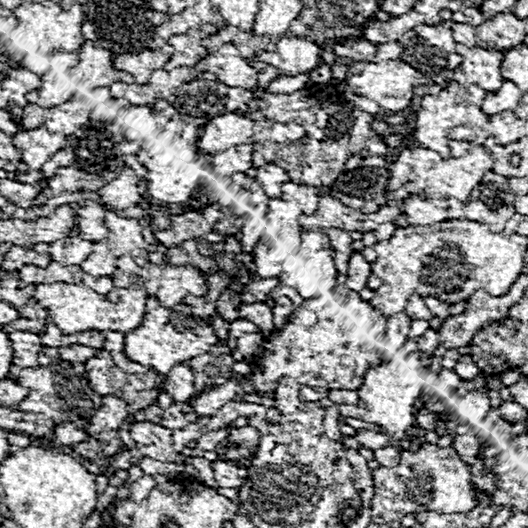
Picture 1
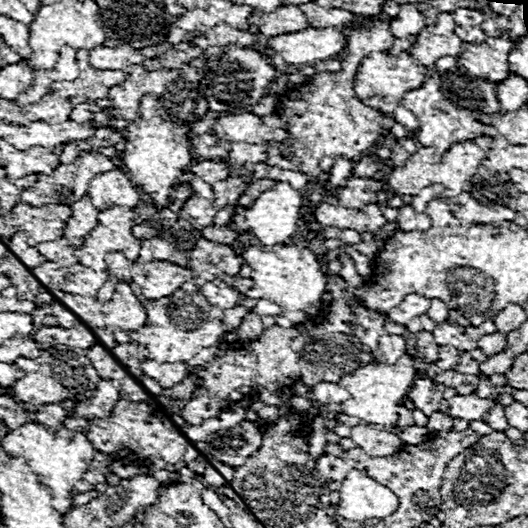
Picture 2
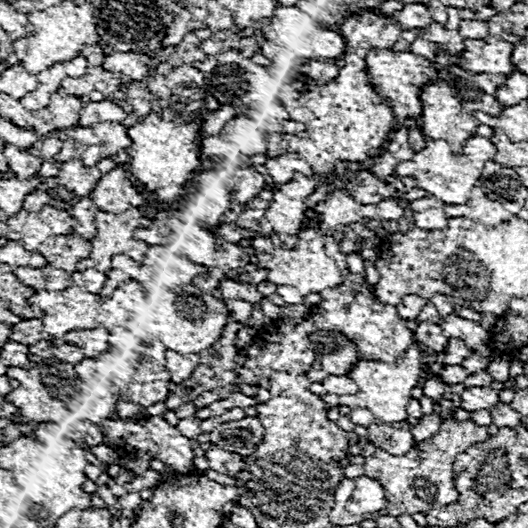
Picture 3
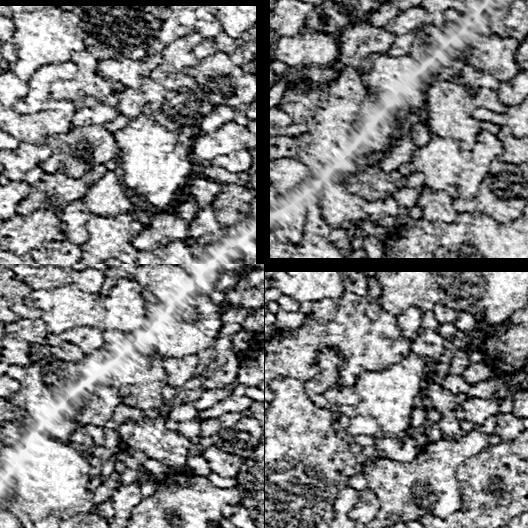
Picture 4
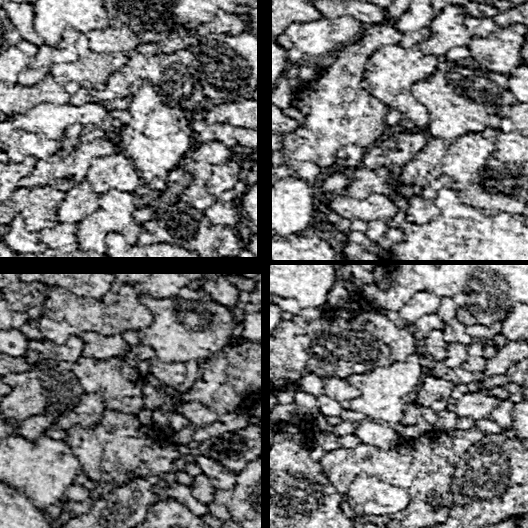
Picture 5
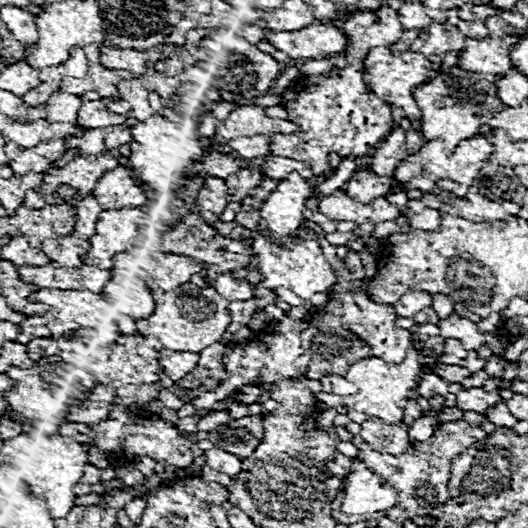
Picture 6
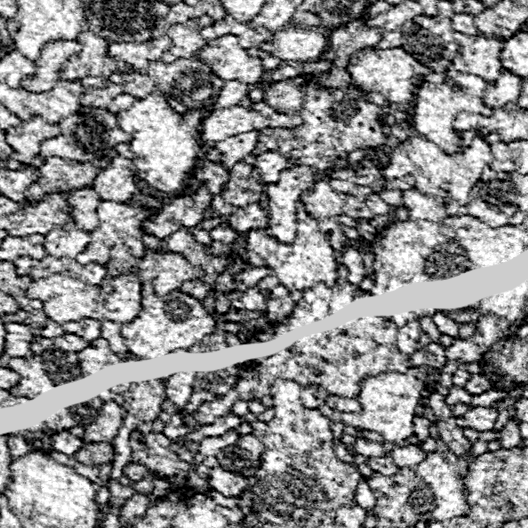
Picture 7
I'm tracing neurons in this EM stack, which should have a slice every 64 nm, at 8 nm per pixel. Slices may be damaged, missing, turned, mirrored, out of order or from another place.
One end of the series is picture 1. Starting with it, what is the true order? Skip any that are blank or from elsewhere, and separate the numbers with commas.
1, 7, 4, 3, 6, 2, 5

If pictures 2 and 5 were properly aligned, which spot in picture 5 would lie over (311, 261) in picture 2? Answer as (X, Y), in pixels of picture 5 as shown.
(324, 252)

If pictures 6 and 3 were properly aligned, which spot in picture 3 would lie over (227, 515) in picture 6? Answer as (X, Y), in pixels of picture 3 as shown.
(228, 514)

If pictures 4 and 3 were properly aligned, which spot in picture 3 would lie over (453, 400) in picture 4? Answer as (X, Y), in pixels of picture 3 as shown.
(452, 391)

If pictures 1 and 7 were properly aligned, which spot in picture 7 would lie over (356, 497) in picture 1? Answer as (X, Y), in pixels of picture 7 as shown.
(359, 509)

